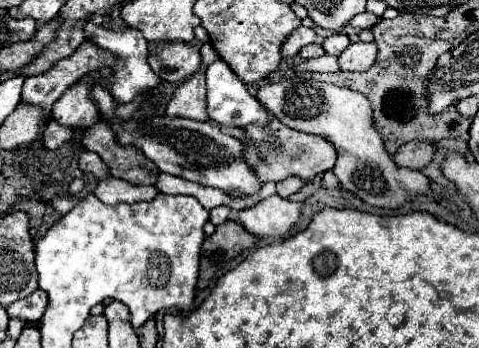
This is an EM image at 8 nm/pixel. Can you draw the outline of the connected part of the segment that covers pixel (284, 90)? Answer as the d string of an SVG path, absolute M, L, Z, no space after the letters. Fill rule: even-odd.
M280 81L262 85L256 99L266 107L268 113L272 113L290 129L314 133L334 143L338 161L332 173L340 179L344 189L352 191L362 201L374 207L400 209L406 201L430 191L430 179L424 173L394 165L372 125L372 109L362 93L320 81Z

